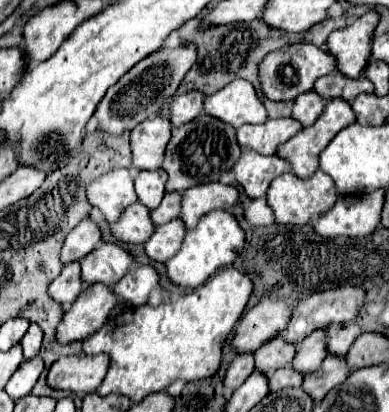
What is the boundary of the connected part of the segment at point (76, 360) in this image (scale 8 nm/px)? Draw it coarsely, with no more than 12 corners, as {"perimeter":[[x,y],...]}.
{"perimeter":[[108,355],[60,357],[48,373],[54,389],[86,395],[108,371]]}

